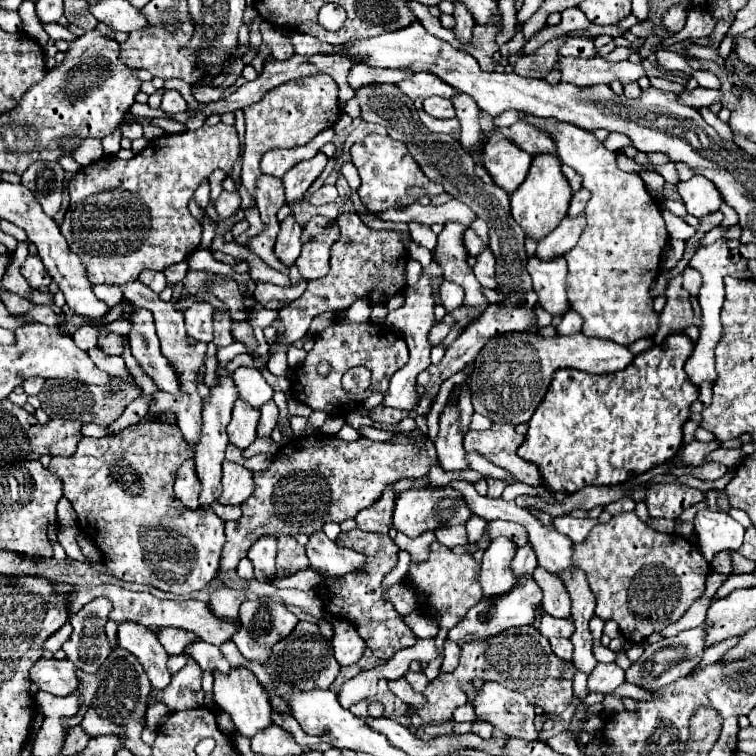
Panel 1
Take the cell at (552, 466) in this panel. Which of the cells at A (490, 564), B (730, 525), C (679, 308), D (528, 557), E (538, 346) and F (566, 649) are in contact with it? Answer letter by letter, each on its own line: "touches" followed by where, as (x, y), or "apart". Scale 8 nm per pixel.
A: apart
B: apart
C: touches (667, 336)
D: apart
E: touches (578, 370)
F: apart

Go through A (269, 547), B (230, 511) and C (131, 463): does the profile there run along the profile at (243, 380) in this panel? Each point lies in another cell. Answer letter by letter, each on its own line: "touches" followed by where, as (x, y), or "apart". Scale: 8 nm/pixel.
A: apart
B: apart
C: apart

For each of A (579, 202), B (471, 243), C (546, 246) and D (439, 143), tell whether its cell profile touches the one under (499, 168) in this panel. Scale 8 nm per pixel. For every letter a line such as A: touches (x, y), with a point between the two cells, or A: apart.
A: apart
B: apart
C: apart
D: touches (501, 188)

